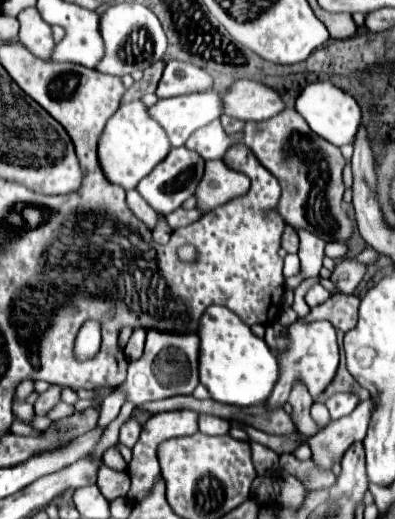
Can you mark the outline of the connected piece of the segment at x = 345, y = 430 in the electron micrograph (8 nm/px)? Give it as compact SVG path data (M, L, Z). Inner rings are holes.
M368 397L366 401L358 403L358 407L350 415L346 415L346 419L330 421L322 431L318 431L308 441L308 445L312 447L312 459L320 467L330 469L334 461L342 459L344 451L354 441L362 441L366 437L374 409L376 409L376 399Z

